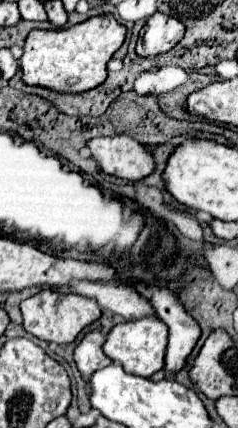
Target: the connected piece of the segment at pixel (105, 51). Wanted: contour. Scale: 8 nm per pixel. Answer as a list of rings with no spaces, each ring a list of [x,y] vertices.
[[[94,16],[82,24],[62,30],[32,30],[20,58],[22,80],[28,86],[42,86],[60,94],[82,94],[106,80],[106,64],[122,46],[126,28],[114,16]]]

